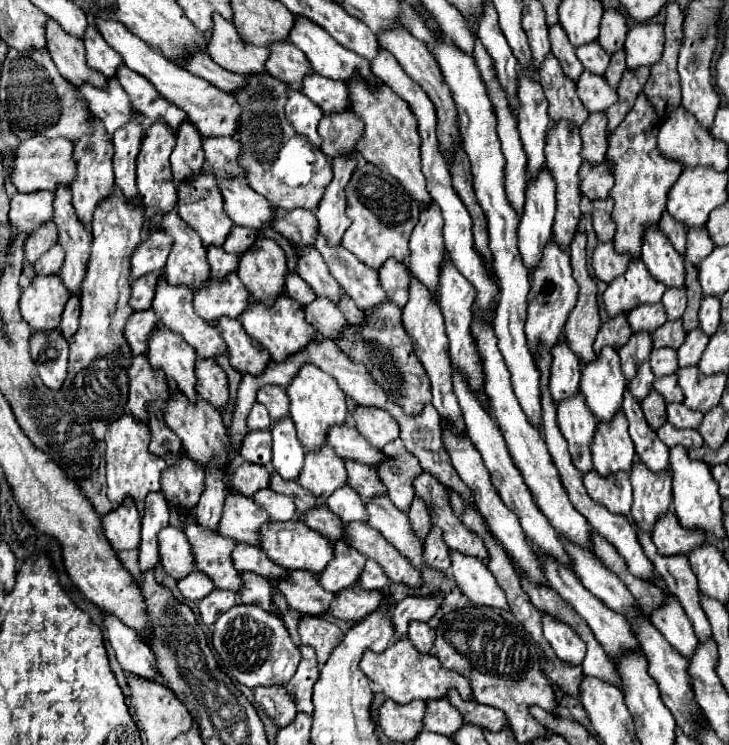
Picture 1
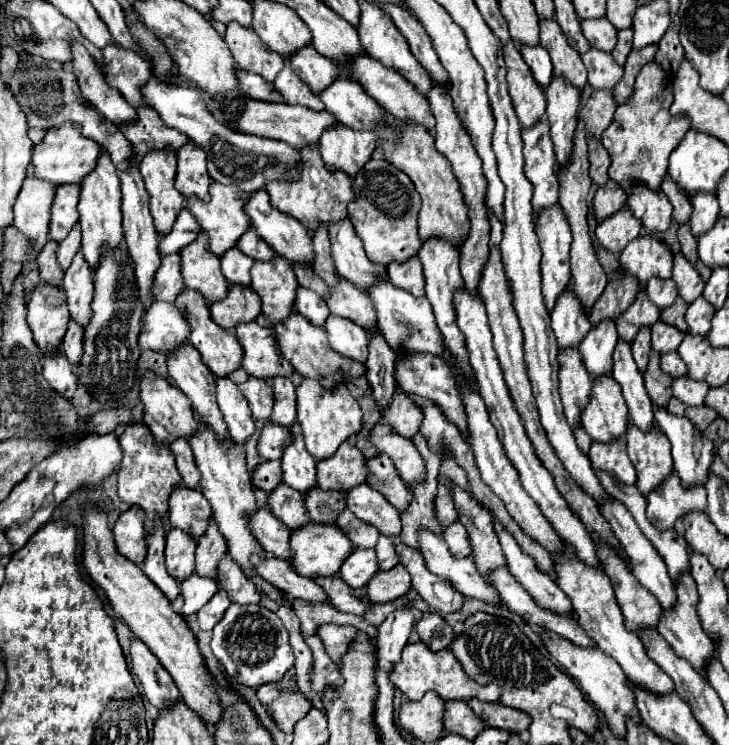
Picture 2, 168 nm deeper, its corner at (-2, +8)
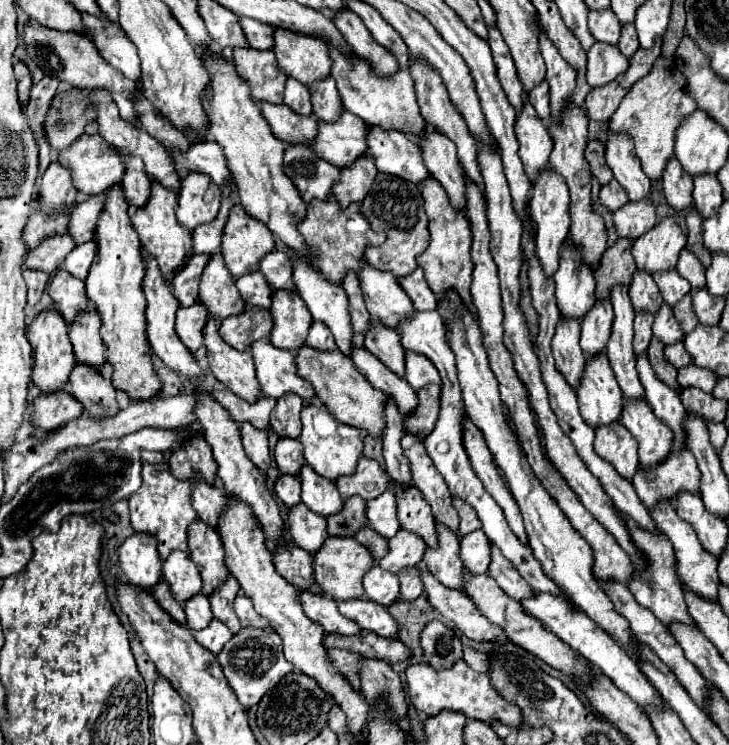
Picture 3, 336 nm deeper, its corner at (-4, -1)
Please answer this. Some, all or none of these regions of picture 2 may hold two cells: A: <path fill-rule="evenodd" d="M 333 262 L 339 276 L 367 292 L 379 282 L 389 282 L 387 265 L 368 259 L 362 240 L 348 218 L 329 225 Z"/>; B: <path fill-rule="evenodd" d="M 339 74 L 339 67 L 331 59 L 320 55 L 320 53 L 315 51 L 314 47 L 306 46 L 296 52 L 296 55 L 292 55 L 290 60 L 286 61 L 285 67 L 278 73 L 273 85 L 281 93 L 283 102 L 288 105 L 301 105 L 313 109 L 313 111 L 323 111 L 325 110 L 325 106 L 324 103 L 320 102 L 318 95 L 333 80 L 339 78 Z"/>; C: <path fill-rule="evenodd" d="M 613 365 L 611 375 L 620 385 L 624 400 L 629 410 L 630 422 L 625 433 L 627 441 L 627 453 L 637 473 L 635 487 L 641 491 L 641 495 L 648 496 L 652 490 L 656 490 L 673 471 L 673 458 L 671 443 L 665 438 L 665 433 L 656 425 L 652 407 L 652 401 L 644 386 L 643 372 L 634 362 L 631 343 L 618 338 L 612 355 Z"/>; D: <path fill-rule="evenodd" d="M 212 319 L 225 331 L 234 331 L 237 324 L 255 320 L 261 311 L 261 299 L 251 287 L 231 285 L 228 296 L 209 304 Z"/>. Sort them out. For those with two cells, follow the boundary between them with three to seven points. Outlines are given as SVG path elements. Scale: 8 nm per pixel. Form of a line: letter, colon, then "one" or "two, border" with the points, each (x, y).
A: one
B: two, border (286, 62), (300, 79), (317, 95)
C: two, border (630, 421), (645, 431), (657, 426)
D: one

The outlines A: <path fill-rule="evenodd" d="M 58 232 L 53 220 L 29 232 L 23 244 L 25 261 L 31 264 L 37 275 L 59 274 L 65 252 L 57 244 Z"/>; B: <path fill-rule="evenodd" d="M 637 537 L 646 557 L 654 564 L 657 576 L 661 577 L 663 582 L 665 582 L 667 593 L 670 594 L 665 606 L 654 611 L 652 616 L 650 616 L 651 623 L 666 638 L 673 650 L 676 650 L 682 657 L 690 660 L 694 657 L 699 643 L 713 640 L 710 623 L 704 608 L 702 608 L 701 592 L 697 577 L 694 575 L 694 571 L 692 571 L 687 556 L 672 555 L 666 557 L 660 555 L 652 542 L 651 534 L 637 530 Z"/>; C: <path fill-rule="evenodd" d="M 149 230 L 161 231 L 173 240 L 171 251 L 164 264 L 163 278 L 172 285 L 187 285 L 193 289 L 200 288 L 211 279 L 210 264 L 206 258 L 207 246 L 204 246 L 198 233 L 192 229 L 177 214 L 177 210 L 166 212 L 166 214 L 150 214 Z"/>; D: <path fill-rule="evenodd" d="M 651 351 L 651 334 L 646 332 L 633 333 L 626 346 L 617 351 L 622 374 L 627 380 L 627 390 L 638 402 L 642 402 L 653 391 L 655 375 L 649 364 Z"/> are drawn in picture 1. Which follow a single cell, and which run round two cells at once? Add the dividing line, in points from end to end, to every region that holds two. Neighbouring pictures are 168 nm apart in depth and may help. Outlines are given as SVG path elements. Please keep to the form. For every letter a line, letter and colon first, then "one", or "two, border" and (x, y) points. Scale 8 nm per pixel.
A: two, border (56, 244), (54, 243), (31, 264)
B: two, border (670, 595), (682, 607), (699, 642)
C: one
D: two, border (648, 360), (637, 369), (633, 377), (627, 382)

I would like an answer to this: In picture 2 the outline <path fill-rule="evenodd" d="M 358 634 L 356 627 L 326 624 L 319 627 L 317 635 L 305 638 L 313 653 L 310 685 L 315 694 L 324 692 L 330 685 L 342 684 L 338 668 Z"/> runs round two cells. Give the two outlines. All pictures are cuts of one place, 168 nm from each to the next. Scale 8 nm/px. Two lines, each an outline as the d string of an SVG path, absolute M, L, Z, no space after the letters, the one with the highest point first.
M326 624L319 627L317 634L322 638L328 656L340 665L345 652L349 651L353 640L356 640L359 630L351 626Z
M318 634L308 636L305 642L313 653L313 667L310 672L310 685L313 687L313 692L320 694L330 685L341 685L342 678L338 669L340 665L334 663L328 656L322 638Z

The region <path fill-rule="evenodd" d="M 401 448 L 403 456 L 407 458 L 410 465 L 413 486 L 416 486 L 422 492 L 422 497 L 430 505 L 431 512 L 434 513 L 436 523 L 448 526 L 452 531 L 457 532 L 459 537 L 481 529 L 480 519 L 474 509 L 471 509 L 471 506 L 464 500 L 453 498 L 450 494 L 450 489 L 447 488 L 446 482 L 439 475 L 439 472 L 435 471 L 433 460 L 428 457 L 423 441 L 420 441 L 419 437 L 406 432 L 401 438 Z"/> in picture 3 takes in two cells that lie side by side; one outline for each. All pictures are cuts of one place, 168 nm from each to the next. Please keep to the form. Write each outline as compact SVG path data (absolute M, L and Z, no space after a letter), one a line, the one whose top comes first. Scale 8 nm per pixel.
M405 433L401 438L403 456L410 465L413 486L416 486L434 513L436 523L442 523L457 532L459 526L458 511L453 505L453 496L446 482L435 471L433 460L428 457L423 441L419 437Z
M453 498L453 505L455 511L458 511L459 517L457 536L466 536L466 534L481 529L480 519L470 505L464 502L464 500L459 500L459 498Z

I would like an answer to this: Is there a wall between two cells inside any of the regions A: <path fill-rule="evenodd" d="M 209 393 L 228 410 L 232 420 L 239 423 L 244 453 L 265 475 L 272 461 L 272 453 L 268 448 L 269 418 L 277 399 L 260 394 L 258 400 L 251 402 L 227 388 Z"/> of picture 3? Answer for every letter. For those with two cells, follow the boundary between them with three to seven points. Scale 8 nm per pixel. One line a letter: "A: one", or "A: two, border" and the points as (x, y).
A: two, border (239, 423), (241, 421), (249, 421), (255, 427), (267, 430)

